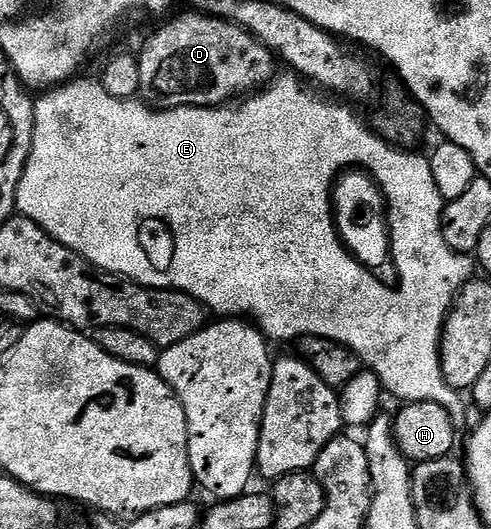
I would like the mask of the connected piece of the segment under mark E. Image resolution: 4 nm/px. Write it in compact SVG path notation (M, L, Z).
M281 75L259 94L241 99L235 106L219 108L157 110L139 99L119 100L106 94L96 78L76 78L55 87L36 100L34 142L24 177L18 186L16 211L42 226L46 234L103 272L113 272L115 276L133 280L143 288L171 288L173 292L185 292L204 305L209 313L218 312L222 318L247 318L272 342L296 342L309 336L333 340L352 351L387 395L389 392L397 396L400 402L421 399L420 320L447 320L456 295L473 279L473 257L450 250L450 246L446 246L446 238L442 238L446 201L434 182L432 162L427 155L419 156L412 152L416 150L393 146L383 135L376 133L375 136L350 109L319 100L314 93L303 88L305 85L295 75L287 75Z

